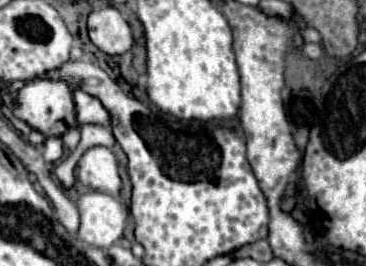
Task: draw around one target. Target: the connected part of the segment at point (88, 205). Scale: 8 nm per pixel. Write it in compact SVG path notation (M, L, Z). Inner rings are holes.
M89 191L79 197L77 207L81 213L81 227L77 235L81 241L107 249L123 237L127 225L127 207L119 197Z

